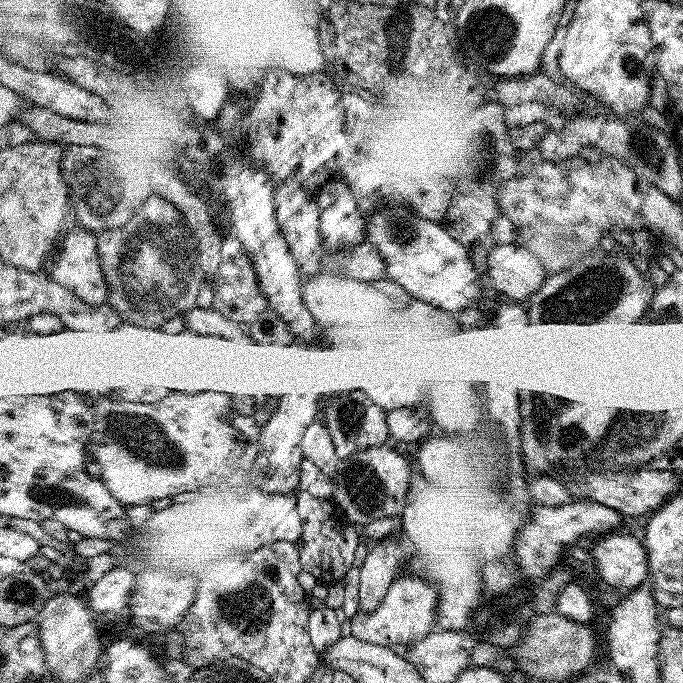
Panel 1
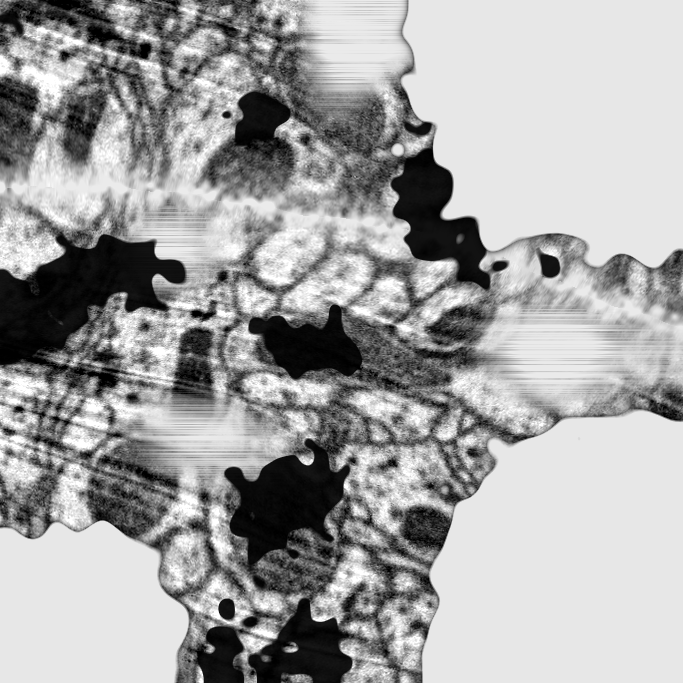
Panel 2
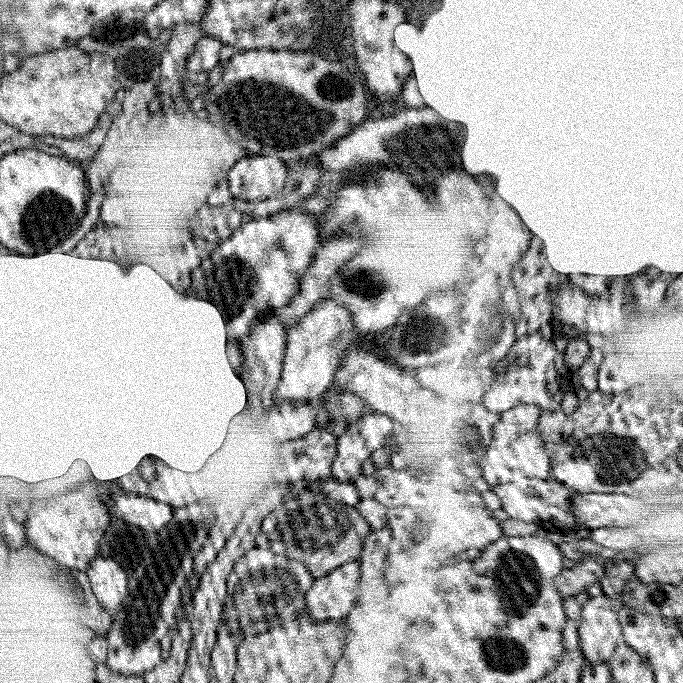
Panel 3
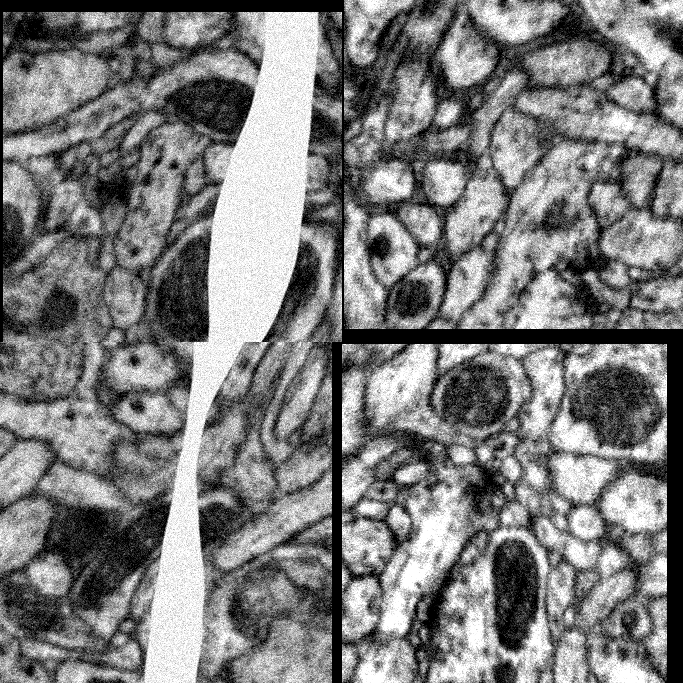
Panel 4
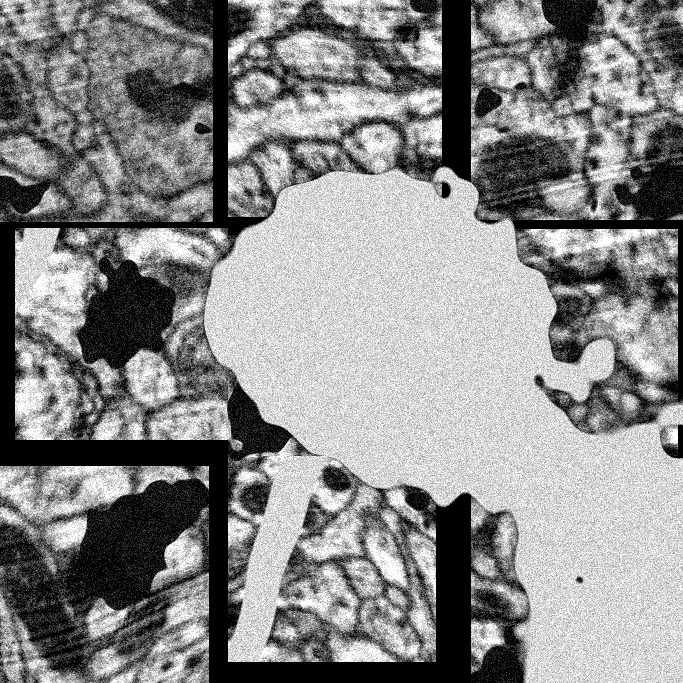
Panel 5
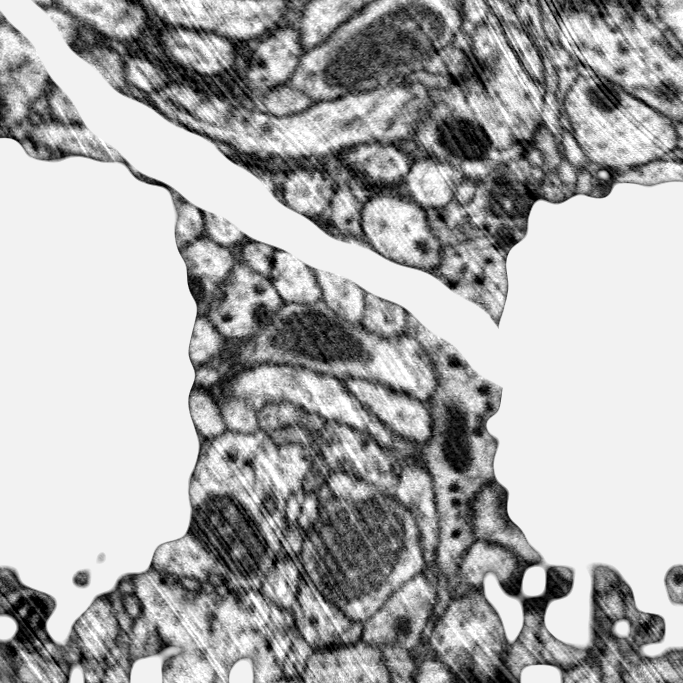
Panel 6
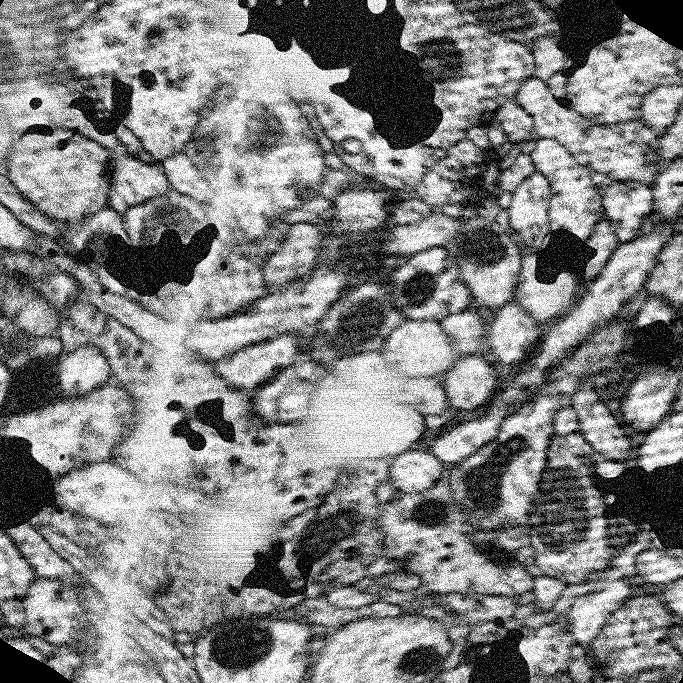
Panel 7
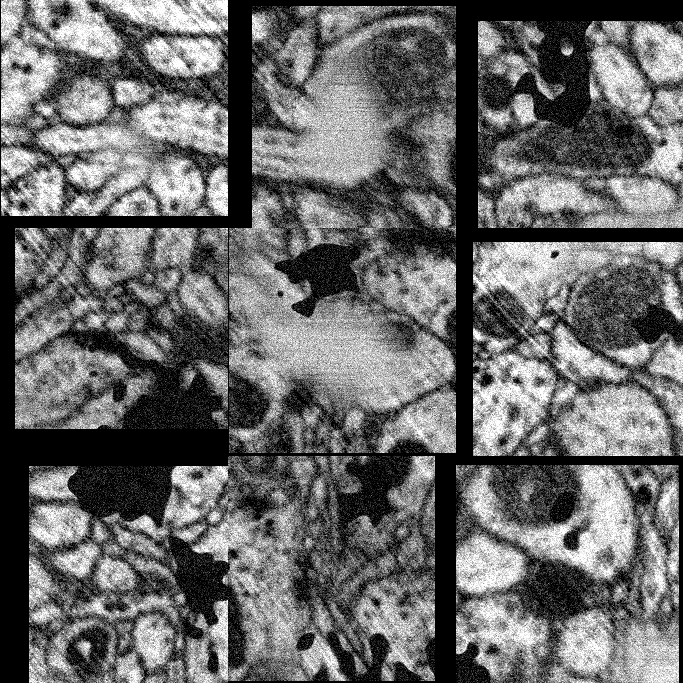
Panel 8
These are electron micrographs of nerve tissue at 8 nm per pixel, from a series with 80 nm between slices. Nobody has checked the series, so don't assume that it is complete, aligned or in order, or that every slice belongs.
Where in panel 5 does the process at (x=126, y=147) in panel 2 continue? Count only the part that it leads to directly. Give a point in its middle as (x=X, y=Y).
(x=667, y=342)

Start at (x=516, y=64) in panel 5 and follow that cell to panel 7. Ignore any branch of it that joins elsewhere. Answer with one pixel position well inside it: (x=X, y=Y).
(x=516, y=123)

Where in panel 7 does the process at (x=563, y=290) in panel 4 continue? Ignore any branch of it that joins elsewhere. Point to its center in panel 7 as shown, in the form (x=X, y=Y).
(x=469, y=170)

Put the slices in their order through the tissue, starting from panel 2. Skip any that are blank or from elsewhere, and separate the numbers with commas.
2, 8, 6, 7, 1, 3, 5, 4

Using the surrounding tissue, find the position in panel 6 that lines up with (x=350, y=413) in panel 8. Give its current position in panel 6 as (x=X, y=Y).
(x=577, y=167)

